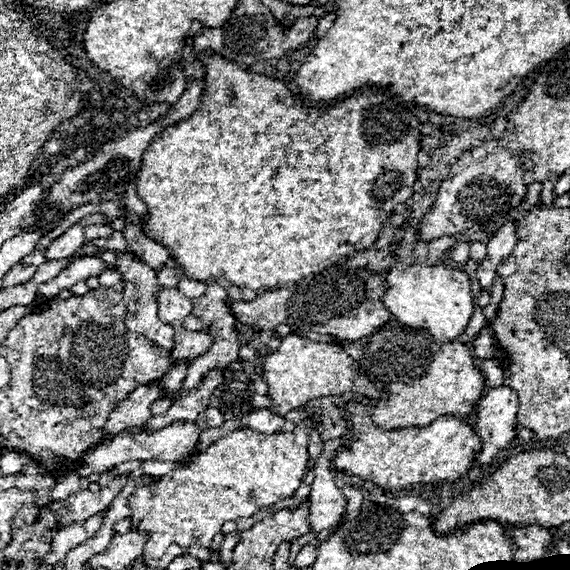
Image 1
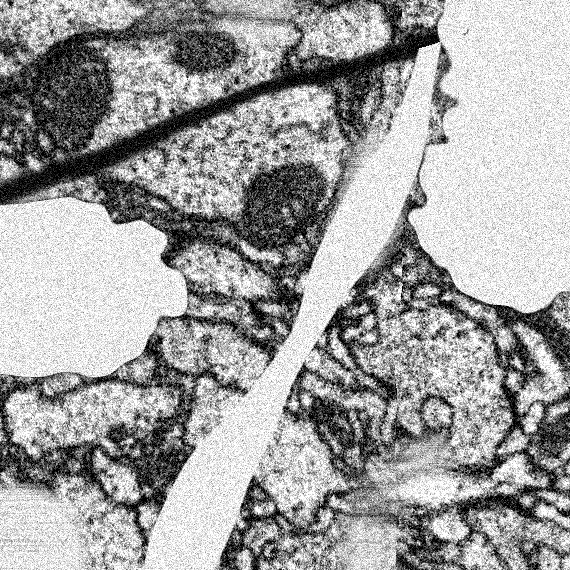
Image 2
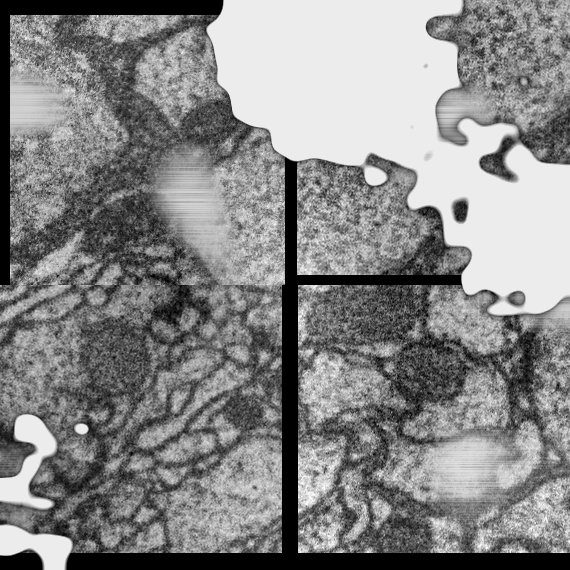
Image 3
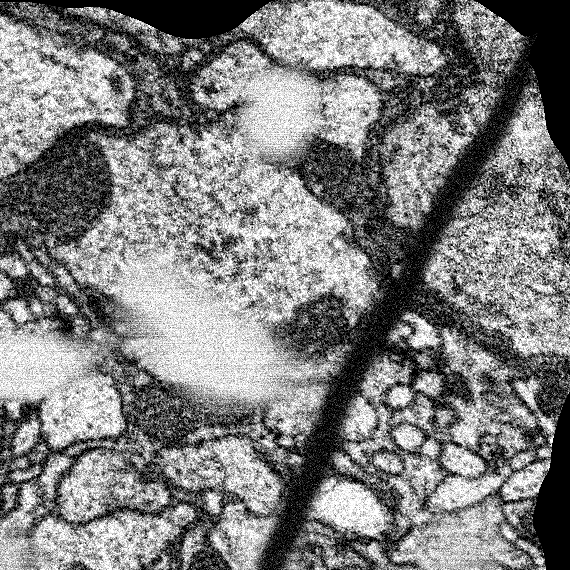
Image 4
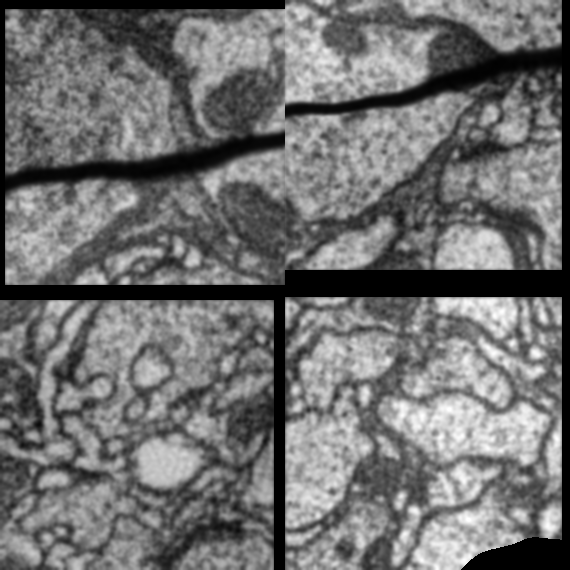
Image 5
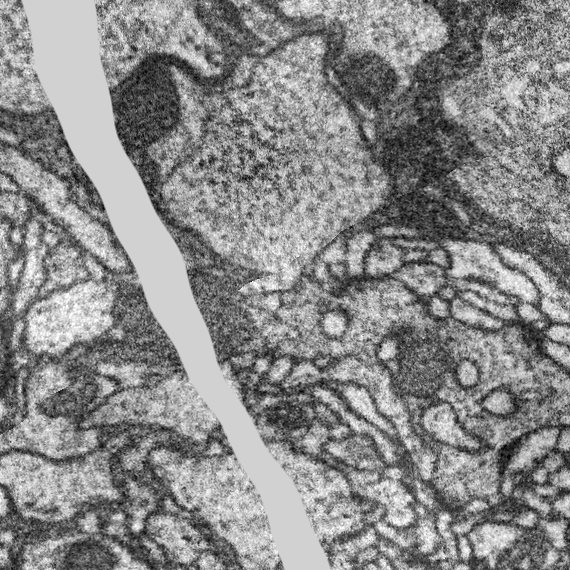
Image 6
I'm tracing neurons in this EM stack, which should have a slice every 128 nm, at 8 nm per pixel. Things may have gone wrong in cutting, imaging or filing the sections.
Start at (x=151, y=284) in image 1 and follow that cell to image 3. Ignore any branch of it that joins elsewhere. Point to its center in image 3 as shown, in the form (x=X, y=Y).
(x=163, y=327)

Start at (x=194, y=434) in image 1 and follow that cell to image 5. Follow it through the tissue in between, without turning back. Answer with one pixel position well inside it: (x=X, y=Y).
(x=166, y=462)

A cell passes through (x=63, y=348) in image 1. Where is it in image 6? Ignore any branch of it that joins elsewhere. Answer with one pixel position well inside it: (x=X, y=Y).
(x=430, y=348)

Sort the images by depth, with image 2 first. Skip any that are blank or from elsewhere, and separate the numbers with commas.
2, 5, 4, 6, 3, 1

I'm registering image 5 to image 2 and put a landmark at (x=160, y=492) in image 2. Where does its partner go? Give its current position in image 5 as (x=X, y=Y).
(x=396, y=511)

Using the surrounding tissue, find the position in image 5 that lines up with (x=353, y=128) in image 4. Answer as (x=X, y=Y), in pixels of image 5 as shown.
(x=192, y=75)

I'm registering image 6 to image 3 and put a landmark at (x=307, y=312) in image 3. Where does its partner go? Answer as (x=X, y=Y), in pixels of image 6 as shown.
(x=243, y=319)

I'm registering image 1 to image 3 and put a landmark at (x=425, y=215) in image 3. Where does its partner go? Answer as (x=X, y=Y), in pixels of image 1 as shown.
(x=388, y=190)

